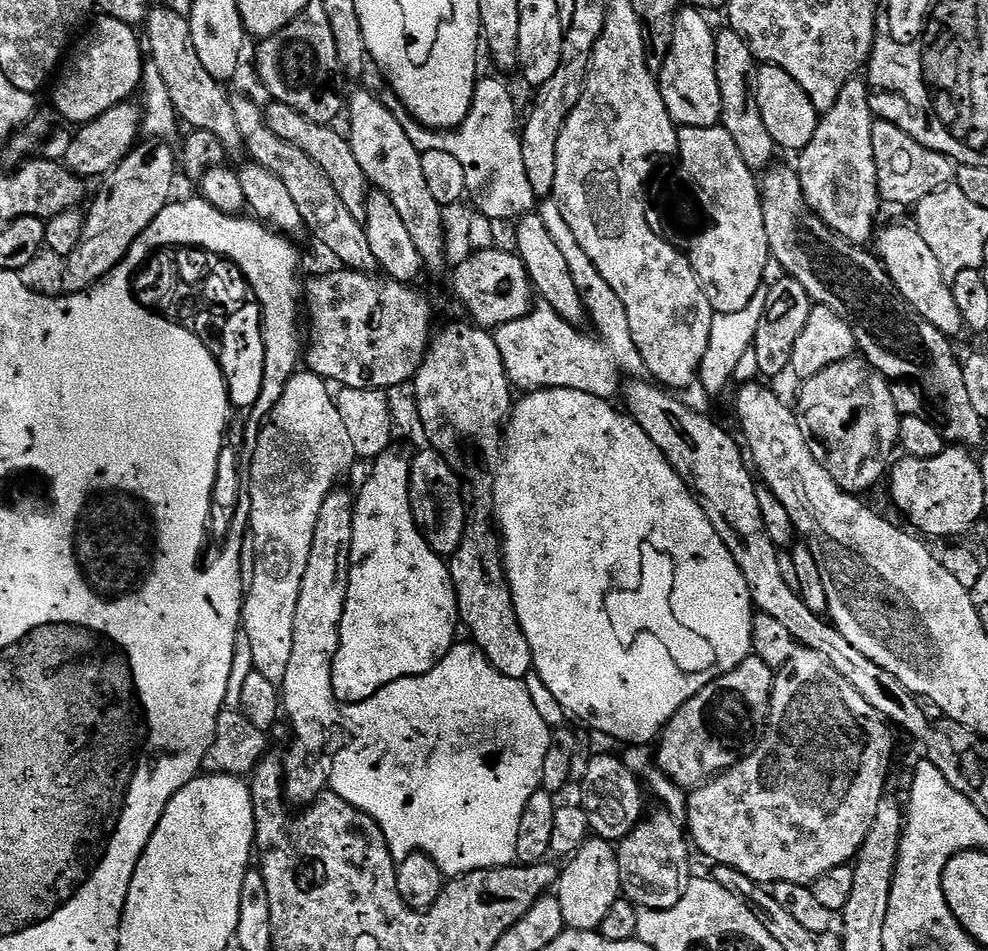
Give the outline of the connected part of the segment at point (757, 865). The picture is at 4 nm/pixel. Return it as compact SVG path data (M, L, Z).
M803 646L797 647L796 652L775 673L772 682L772 704L768 708L768 722L759 737L758 743L753 747L744 759L739 760L733 768L727 768L725 772L709 780L707 784L701 784L699 788L691 789L688 796L688 818L686 832L691 843L704 856L712 859L713 865L725 864L750 878L756 884L771 886L778 882L794 882L795 884L807 884L811 886L826 870L834 870L843 864L851 865L860 852L862 842L866 842L866 834L870 834L870 826L874 826L874 814L878 814L878 806L884 800L888 784L888 767L892 764L892 732L889 721L885 720L822 654Z

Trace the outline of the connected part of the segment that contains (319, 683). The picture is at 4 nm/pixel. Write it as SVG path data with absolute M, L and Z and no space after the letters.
M337 486L326 498L326 502L322 502L322 511L318 513L318 526L314 526L314 542L310 542L310 562L306 562L306 574L302 578L302 590L298 594L298 610L294 610L294 646L290 650L290 666L286 666L286 678L282 681L282 712L292 723L292 732L296 737L292 740L292 749L288 753L283 753L284 762L284 799L289 805L307 806L313 804L320 795L328 788L328 773L330 771L330 760L324 751L328 748L328 735L336 728L336 719L341 719L342 708L338 703L334 694L334 686L332 685L332 667L334 666L334 654L338 654L338 642L340 641L340 623L342 622L342 614L346 606L346 594L348 593L348 579L350 578L350 550L354 542L354 506L356 501L353 493L347 492L343 486Z

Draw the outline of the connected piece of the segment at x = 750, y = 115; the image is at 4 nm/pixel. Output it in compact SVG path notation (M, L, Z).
M724 26L724 29L716 32L714 70L718 74L718 90L722 94L720 124L730 134L730 138L734 138L734 146L738 146L738 154L742 154L746 166L753 170L764 170L775 161L772 159L778 155L778 149L774 138L770 138L770 130L766 130L766 122L762 122L762 110L758 110L754 91L757 67L758 61L742 34L730 26Z

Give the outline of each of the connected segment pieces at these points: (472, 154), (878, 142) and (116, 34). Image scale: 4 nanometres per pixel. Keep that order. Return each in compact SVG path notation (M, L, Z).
M481 79L474 90L474 98L466 118L457 128L451 130L427 128L425 124L418 123L406 110L404 103L396 97L395 92L388 90L385 93L382 96L384 105L388 107L390 114L394 114L394 118L398 118L398 122L402 122L406 138L414 142L420 153L446 150L446 154L454 154L454 158L458 158L458 162L462 162L462 166L468 170L469 193L480 192L488 184L493 198L500 200L500 208L485 207L482 213L486 219L493 222L515 222L537 207L538 197L530 186L530 178L526 178L526 165L522 163L516 104L512 101L511 90L502 81Z
M877 119L872 125L874 138L874 162L881 201L888 204L908 204L915 206L926 194L934 194L934 190L947 188L956 178L956 161L946 154L938 154L926 146L922 146L910 134L906 134L898 126L888 120Z
M101 15L91 21L90 27L75 41L74 47L67 53L54 80L56 89L52 92L52 104L62 119L69 120L70 123L76 124L75 126L83 126L106 114L106 110L131 101L135 92L137 95L146 75L146 52L142 47L141 37L139 40L136 32L137 29L133 25L116 20L113 16Z

